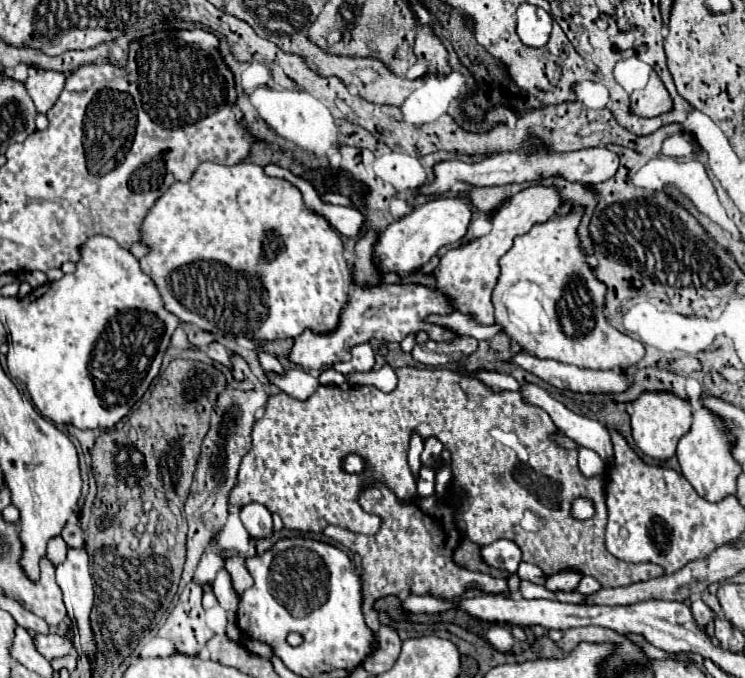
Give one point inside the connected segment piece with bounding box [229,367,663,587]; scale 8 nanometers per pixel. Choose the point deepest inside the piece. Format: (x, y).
(294, 468)

